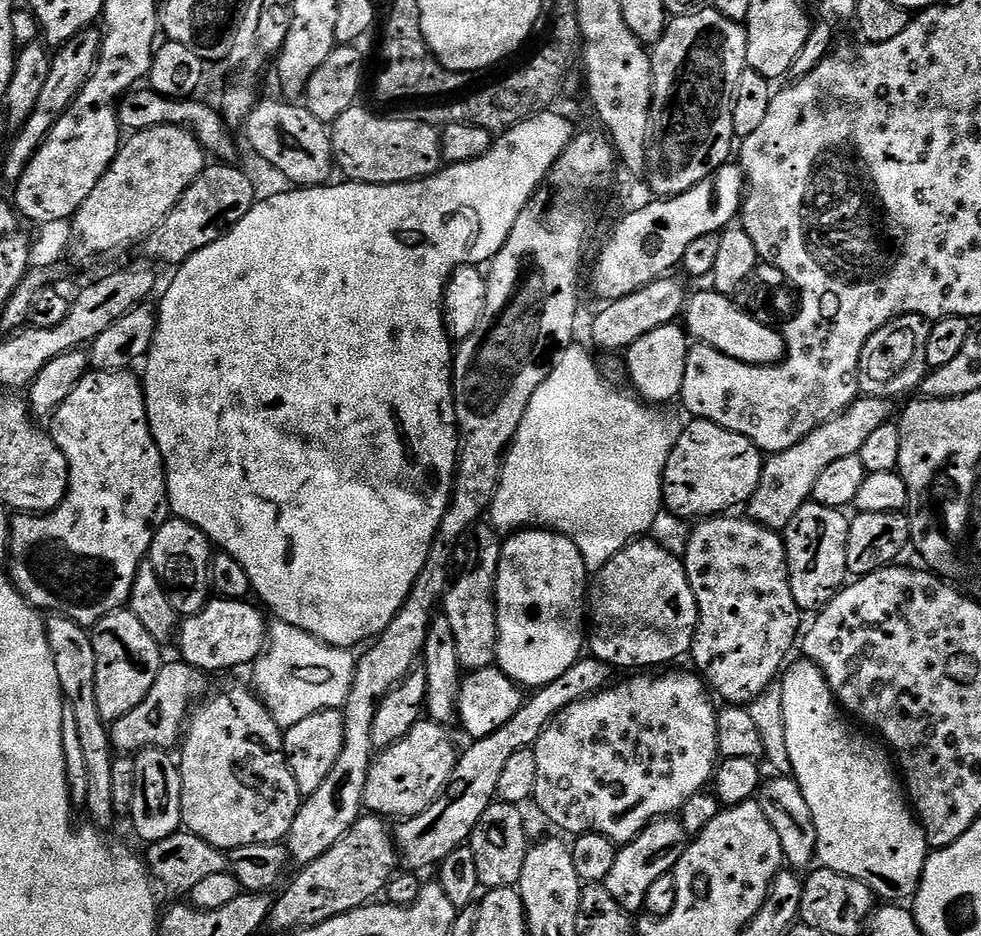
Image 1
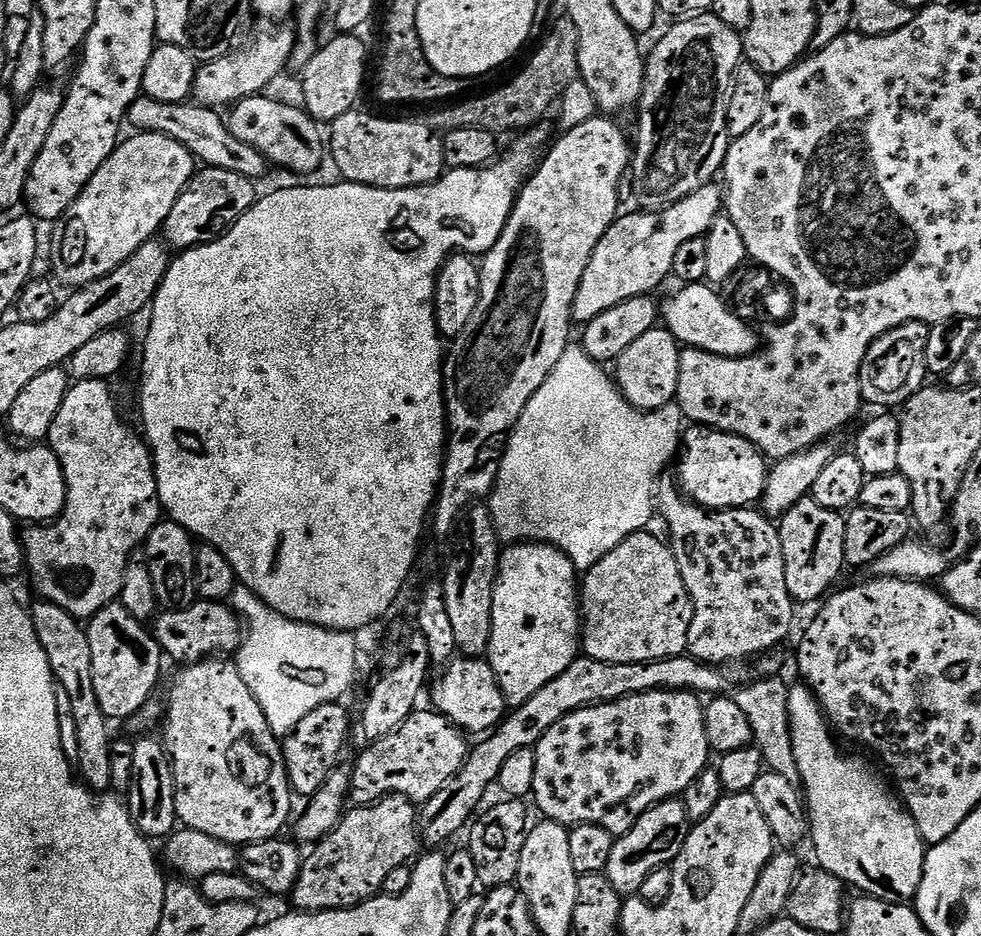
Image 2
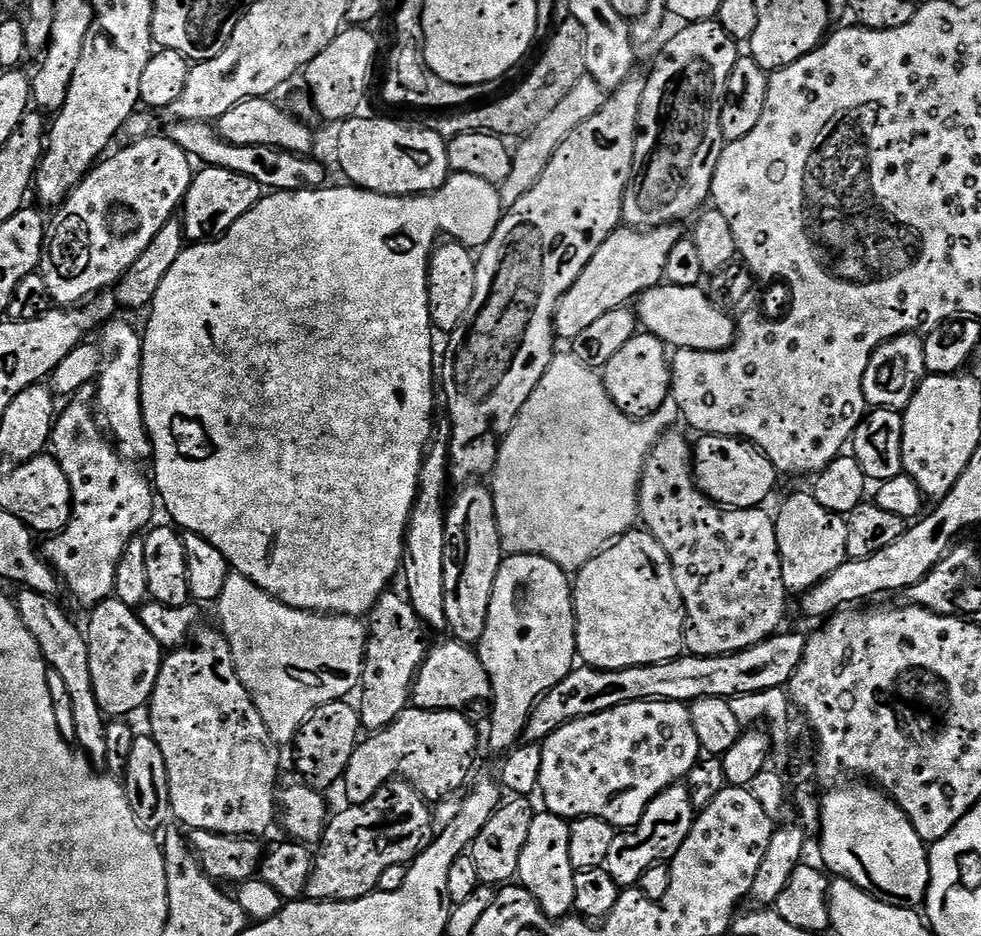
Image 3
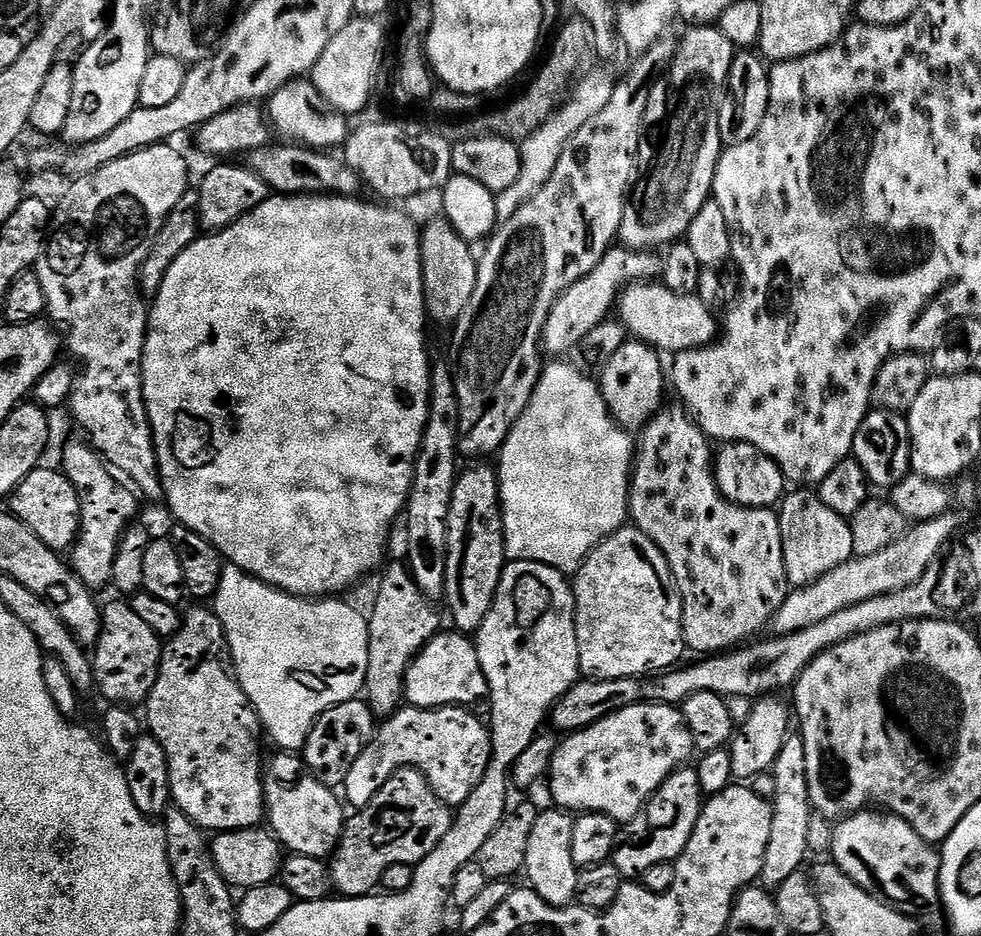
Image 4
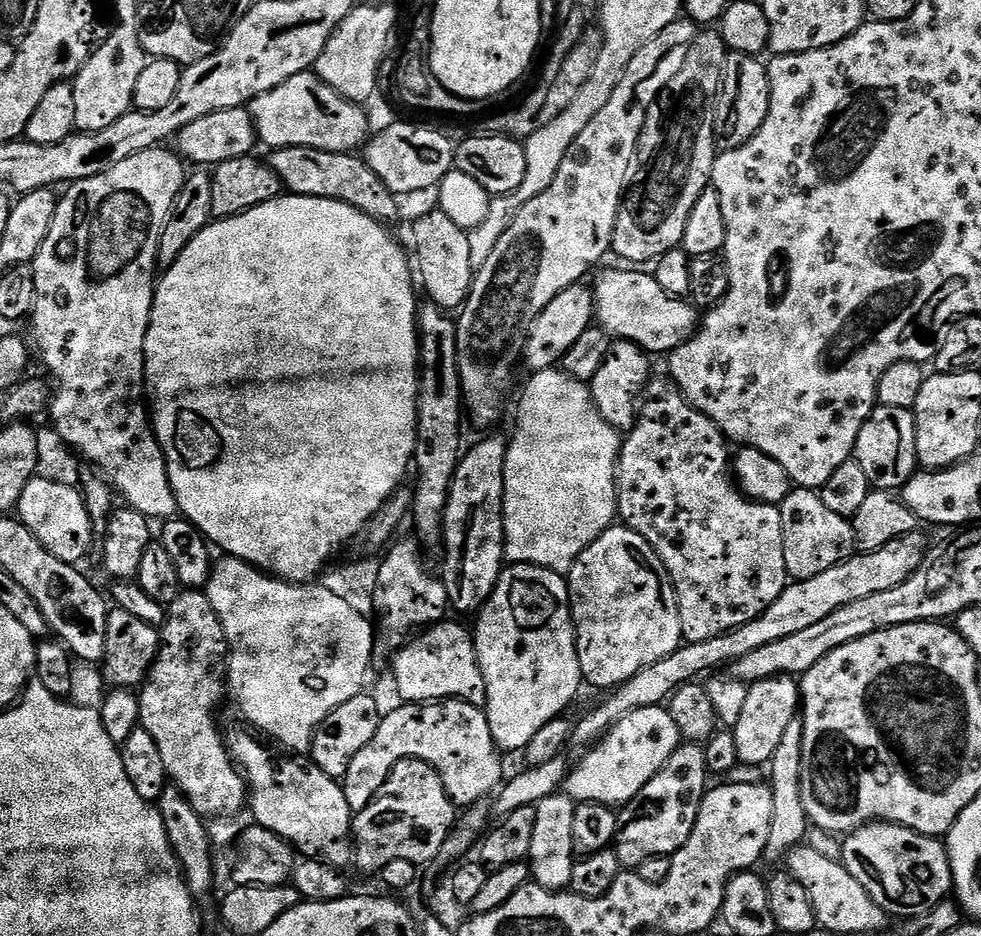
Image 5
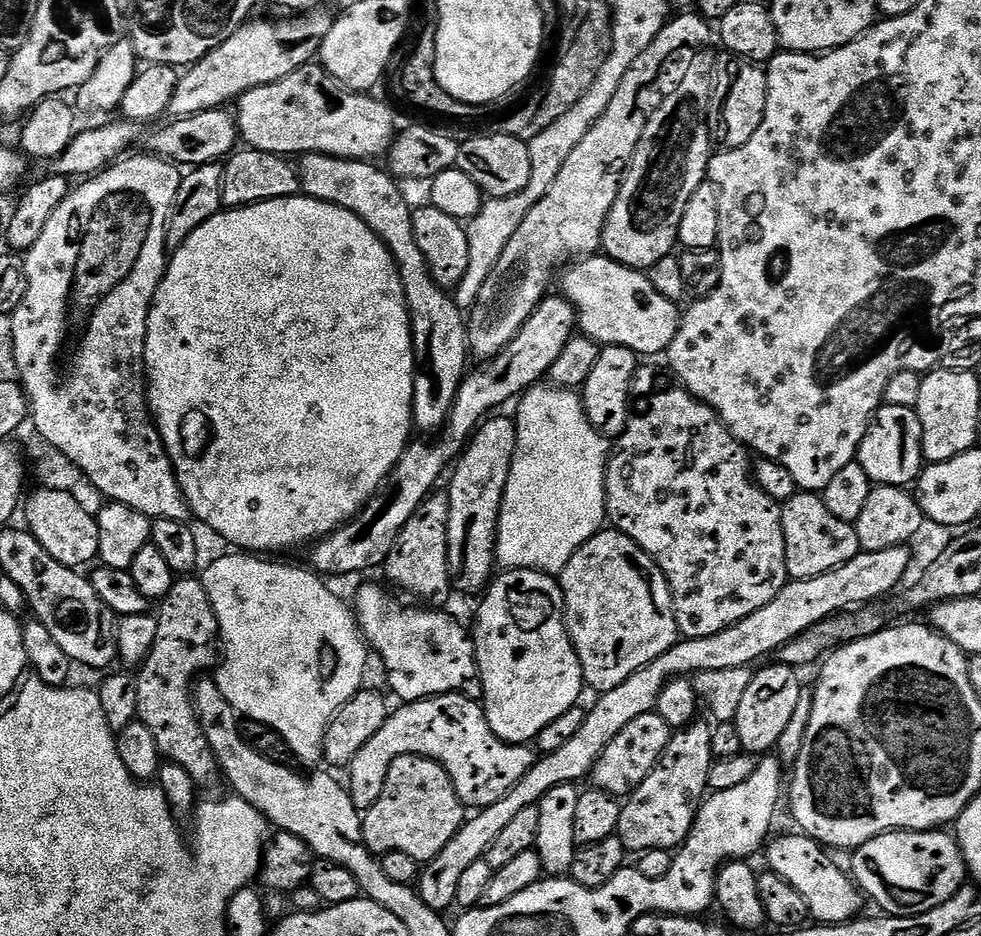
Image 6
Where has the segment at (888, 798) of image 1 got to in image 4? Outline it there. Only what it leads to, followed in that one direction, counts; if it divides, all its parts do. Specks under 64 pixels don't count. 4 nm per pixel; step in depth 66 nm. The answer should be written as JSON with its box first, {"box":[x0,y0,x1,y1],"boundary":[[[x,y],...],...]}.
{"box":[830,810,940,918],"boundary":[[[865,810],[843,817],[833,827],[832,834],[830,856],[836,867],[874,898],[913,918],[919,917],[919,912],[928,912],[940,904],[937,849],[922,839],[901,816]]]}

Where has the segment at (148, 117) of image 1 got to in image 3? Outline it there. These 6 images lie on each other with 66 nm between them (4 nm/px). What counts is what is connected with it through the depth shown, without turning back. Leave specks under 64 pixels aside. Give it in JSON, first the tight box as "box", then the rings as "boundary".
{"box":[166,120,328,192],"boundary":[[[178,120],[169,123],[166,135],[173,140],[181,150],[195,158],[201,165],[210,168],[230,170],[234,174],[246,174],[246,178],[254,178],[254,182],[260,184],[261,189],[272,192],[301,192],[307,188],[323,188],[328,172],[315,160],[315,155],[299,156],[293,152],[287,152],[281,148],[270,146],[238,146],[234,142],[226,142],[219,131],[206,120]]]}

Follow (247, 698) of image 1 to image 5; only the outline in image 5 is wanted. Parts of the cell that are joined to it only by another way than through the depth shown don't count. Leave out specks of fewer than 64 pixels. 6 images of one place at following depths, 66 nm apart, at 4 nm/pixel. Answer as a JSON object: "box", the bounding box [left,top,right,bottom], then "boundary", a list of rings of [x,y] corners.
{"box":[138,590,248,818],"boundary":[[[181,590],[178,598],[174,598],[172,604],[167,605],[164,623],[159,629],[160,649],[156,655],[156,661],[152,663],[152,669],[148,672],[148,678],[144,681],[138,692],[140,701],[140,722],[139,727],[146,730],[146,734],[150,734],[150,738],[154,738],[154,742],[158,742],[158,750],[162,754],[162,763],[168,771],[169,781],[175,787],[182,790],[182,794],[186,794],[186,798],[190,802],[190,806],[194,806],[194,810],[199,816],[205,818],[236,818],[240,811],[245,811],[248,803],[248,786],[244,783],[244,773],[236,767],[236,763],[232,760],[232,755],[228,752],[225,733],[220,732],[220,728],[216,725],[216,707],[220,704],[220,699],[226,696],[226,665],[228,663],[228,639],[224,633],[224,627],[220,621],[220,616],[214,614],[214,606],[210,606],[210,598],[207,591],[204,590]]]}

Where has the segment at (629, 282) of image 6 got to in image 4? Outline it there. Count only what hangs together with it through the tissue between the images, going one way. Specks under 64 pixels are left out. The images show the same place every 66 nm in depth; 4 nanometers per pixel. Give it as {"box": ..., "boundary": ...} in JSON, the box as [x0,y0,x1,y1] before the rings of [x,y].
{"box":[618,282,718,354],"boundary":[[[641,282],[639,284],[631,285],[625,288],[618,297],[618,319],[620,323],[628,329],[629,333],[631,333],[635,339],[643,340],[644,343],[652,345],[653,348],[664,354],[667,354],[667,352],[669,352],[669,354],[685,352],[691,348],[704,348],[706,345],[713,343],[713,341],[715,341],[718,336],[718,320],[715,320],[715,318],[712,316],[715,316],[713,309],[706,307],[706,305],[704,305],[703,302],[696,296],[683,296],[682,294],[674,294],[674,290],[665,288],[663,283],[660,282]]]}

